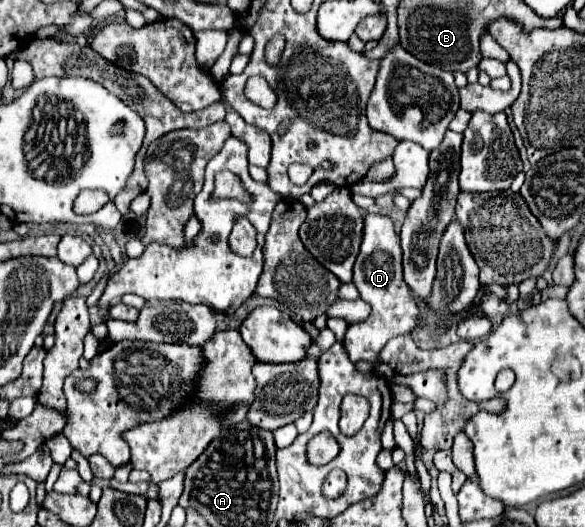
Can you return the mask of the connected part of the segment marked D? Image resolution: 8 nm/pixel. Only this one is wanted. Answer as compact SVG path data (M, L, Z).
M385 214L365 216L363 242L353 268L353 284L357 286L361 298L371 304L371 314L367 320L347 328L343 346L353 362L367 360L373 364L373 368L377 368L381 364L379 352L385 348L385 344L395 336L409 334L417 322L417 304L407 284L403 282L399 236L393 232L393 222Z

